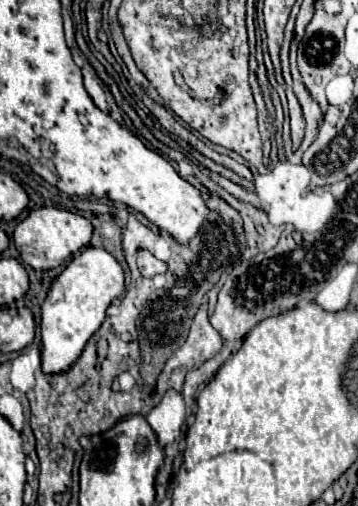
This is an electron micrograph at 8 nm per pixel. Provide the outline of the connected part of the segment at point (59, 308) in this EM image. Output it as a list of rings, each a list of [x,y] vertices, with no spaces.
[[[89,247],[75,257],[65,271],[53,281],[47,299],[41,307],[41,363],[43,373],[55,375],[65,373],[79,359],[85,343],[95,335],[95,331],[105,321],[105,311],[113,299],[117,299],[125,289],[123,269],[111,253],[105,249]]]

